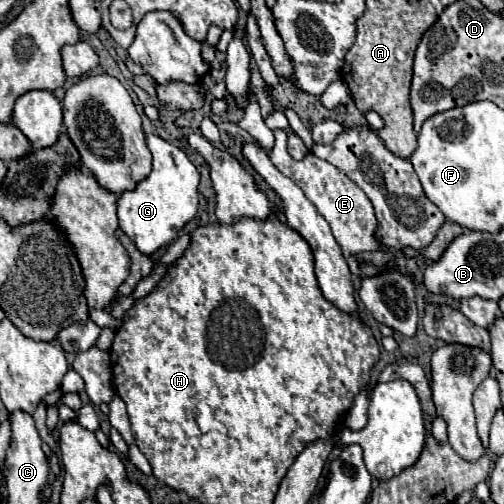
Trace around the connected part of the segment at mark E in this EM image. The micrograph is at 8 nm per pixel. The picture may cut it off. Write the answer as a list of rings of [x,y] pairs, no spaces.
[[[275,129],[275,147],[269,153],[271,161],[275,163],[275,167],[289,179],[293,179],[305,193],[305,197],[317,207],[317,211],[325,217],[325,221],[329,223],[335,241],[339,243],[341,251],[345,257],[351,257],[355,253],[361,251],[377,251],[379,243],[375,243],[375,213],[373,213],[373,205],[367,199],[367,195],[343,173],[339,171],[335,165],[315,157],[313,153],[309,153],[303,161],[295,161],[291,159],[291,155],[287,153],[287,135],[283,129]]]

